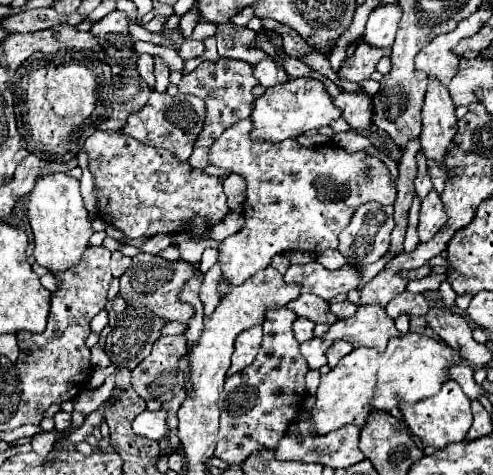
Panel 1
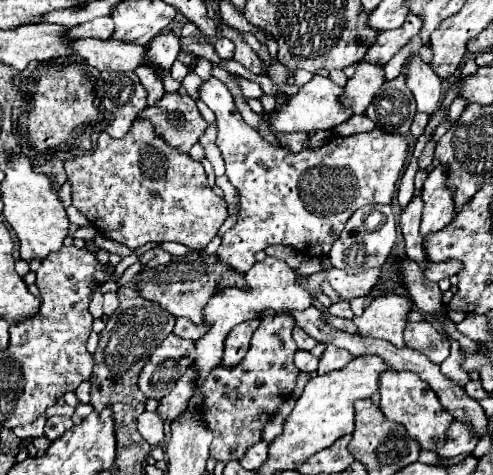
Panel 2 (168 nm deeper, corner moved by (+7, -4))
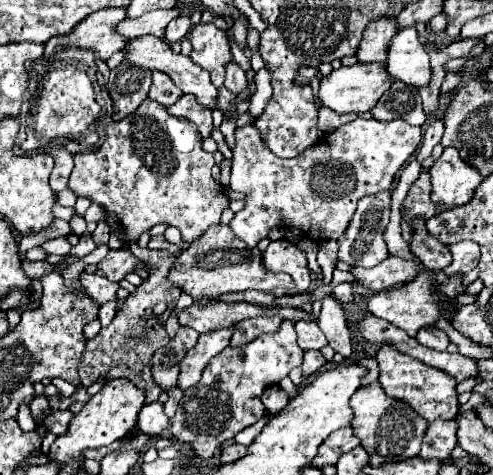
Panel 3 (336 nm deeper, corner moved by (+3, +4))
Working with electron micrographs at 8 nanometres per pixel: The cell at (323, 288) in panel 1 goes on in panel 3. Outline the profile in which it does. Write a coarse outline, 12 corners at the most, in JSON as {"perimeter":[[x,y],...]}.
{"perimeter":[[386,258],[374,268],[354,268],[372,292],[412,282],[414,260]]}

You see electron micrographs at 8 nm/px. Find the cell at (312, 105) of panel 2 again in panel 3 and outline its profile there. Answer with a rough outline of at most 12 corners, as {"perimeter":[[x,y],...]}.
{"perimeter":[[386,64],[332,70],[320,82],[322,106],[370,112],[392,86]]}

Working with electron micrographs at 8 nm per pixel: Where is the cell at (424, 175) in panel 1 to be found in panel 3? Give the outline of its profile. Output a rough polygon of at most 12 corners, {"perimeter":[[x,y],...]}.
{"perimeter":[[414,220],[412,252],[424,268],[446,268],[448,246],[428,236],[422,220]]}

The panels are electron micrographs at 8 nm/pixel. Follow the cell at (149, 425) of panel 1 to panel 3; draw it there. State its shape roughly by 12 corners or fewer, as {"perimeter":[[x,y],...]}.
{"perimeter":[[160,402],[142,406],[138,430],[158,436],[170,420]]}

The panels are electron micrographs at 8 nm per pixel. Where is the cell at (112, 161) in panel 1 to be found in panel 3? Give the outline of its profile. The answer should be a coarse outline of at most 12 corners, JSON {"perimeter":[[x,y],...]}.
{"perimeter":[[146,98],[74,156],[68,188],[130,240],[220,224],[196,126]]}

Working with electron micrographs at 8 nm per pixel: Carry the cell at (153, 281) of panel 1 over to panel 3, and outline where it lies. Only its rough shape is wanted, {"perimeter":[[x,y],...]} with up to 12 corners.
{"perimeter":[[218,224],[168,276],[194,300],[300,294],[262,252]]}

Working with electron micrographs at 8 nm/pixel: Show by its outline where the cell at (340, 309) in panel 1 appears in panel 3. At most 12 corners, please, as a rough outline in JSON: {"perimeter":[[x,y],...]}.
{"perimeter":[[342,282],[334,288],[334,296],[342,304],[352,302],[352,284]]}

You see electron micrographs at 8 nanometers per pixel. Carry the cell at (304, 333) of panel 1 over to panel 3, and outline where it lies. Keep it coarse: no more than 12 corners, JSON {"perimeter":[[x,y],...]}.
{"perimeter":[[296,322],[298,346],[320,350],[326,336],[316,322]]}

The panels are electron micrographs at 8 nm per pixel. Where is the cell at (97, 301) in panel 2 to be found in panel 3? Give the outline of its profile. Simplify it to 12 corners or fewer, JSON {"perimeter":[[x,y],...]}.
{"perimeter":[[82,272],[86,294],[98,304],[116,298],[118,284]]}

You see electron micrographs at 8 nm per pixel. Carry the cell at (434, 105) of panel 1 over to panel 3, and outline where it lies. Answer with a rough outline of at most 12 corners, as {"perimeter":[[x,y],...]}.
{"perimeter":[[416,28],[392,36],[388,72],[412,86],[430,82]]}

